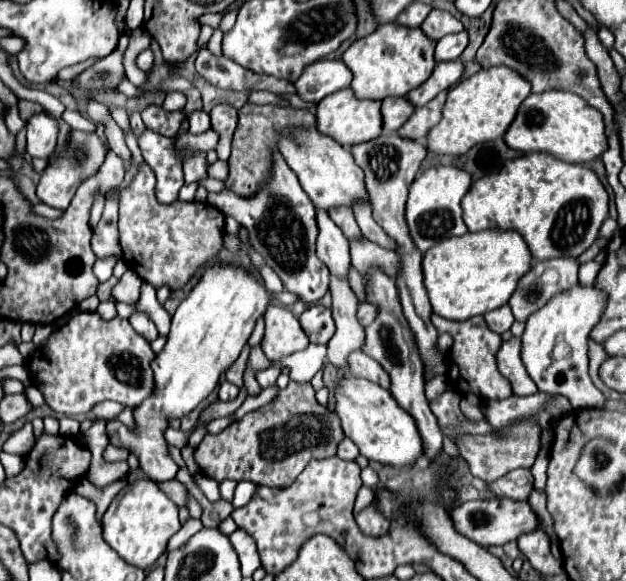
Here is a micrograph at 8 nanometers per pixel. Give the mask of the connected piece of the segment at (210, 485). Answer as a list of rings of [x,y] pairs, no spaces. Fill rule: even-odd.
[[[200,473],[194,475],[194,479],[196,479],[198,487],[204,491],[204,495],[208,497],[208,501],[216,503],[216,501],[222,499],[222,497],[220,497],[220,483],[218,483],[218,481],[214,481],[214,479],[210,479],[210,477],[202,477]]]

